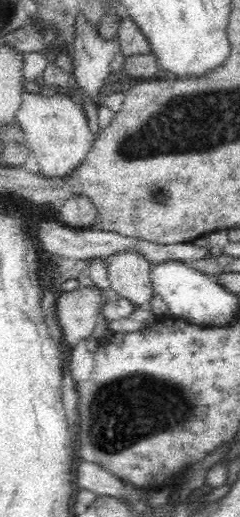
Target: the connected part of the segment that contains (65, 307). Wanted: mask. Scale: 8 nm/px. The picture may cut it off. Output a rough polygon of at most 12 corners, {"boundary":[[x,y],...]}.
{"boundary":[[59,292],[57,333],[69,346],[91,338],[103,292]]}

